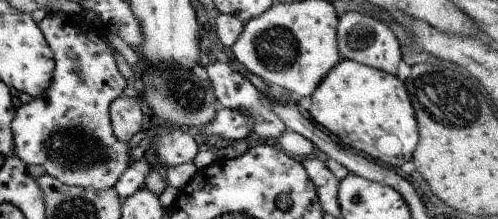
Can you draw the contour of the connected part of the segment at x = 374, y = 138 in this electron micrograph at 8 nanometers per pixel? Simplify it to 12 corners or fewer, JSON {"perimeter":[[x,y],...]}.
{"perimeter":[[340,60],[303,105],[389,167],[419,141],[405,83]]}

